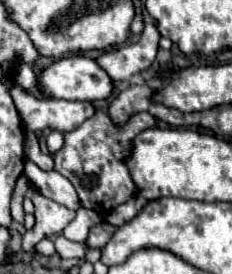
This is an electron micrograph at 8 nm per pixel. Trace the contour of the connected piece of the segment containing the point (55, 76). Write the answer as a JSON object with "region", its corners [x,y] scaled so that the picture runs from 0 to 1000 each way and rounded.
{"region":[[[293,204],[233,219],[216,241],[181,248],[155,277],[172,336],[198,358],[276,358],[276,365],[448,365],[483,343],[483,292],[422,248],[397,212],[371,204]]]}

